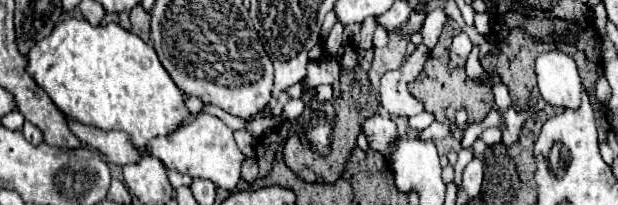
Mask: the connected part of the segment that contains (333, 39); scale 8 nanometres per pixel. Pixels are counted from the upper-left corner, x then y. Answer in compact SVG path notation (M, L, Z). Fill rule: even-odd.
M336 22L328 37L326 38L325 49L330 55L336 54L339 47L342 45L343 31L344 26L340 22Z

